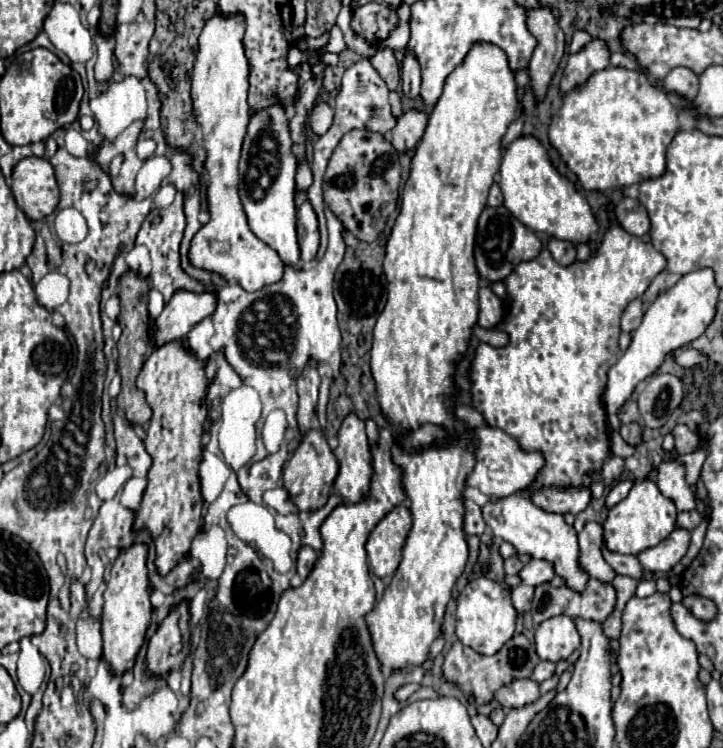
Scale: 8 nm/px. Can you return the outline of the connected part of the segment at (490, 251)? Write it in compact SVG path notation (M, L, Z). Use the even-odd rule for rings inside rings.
M486 207L478 219L478 233L476 233L476 267L480 277L484 277L488 283L502 281L512 273L516 263L534 259L542 249L540 239L532 229L522 225L506 207Z

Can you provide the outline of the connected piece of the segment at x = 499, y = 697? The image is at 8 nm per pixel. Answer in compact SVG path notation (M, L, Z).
M516 679L508 685L502 685L496 693L494 699L504 707L504 709L512 709L512 707L524 707L532 701L536 701L540 697L538 691L538 683L532 683L530 679Z

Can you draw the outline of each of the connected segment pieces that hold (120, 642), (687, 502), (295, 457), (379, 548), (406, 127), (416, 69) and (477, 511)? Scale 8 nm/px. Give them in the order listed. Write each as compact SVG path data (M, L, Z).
M132 545L122 551L116 563L110 567L110 575L104 591L104 613L102 613L102 659L110 665L114 675L122 675L134 667L140 645L144 643L146 629L150 625L150 585L146 569L146 545Z
M692 451L686 455L674 455L670 461L658 465L656 485L664 497L672 499L678 511L696 509L696 483L700 467L704 463L704 451Z
M312 429L302 437L300 445L288 459L284 473L282 473L282 487L290 493L292 503L296 503L296 507L300 511L316 511L316 509L324 507L324 503L328 501L330 485L334 483L336 475L338 475L338 461L334 457L332 449L328 447L322 431Z
M404 505L394 507L370 533L366 541L368 563L378 577L394 575L402 559L402 547L412 527L410 509Z
M408 109L402 117L398 117L396 127L390 131L390 141L398 153L404 153L410 147L416 147L416 143L420 141L420 135L424 135L426 121L428 121L428 113L418 109Z
M404 49L404 61L402 61L402 89L404 95L408 97L418 97L420 95L420 65L416 57Z
M464 501L464 531L468 535L482 535L486 531L486 523L482 517L482 509L474 501Z

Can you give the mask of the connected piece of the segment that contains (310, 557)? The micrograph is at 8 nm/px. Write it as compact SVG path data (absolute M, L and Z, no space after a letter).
M302 545L302 547L298 549L296 569L298 569L298 575L300 575L302 579L306 579L306 577L308 577L308 573L310 573L310 569L314 567L314 561L316 561L316 559L318 559L318 553L316 553L312 547Z

